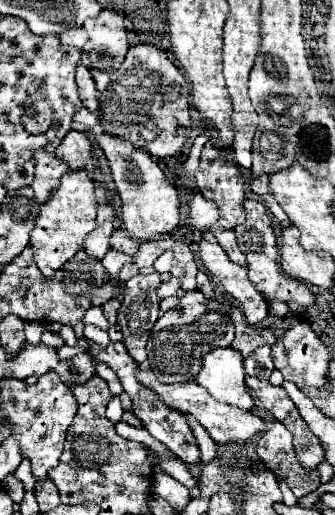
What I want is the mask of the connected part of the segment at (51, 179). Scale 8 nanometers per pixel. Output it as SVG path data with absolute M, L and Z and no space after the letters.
M38 150L36 154L36 176L32 182L34 196L40 204L46 204L52 192L60 186L60 178L68 172L68 166L58 160L54 154L46 150Z

